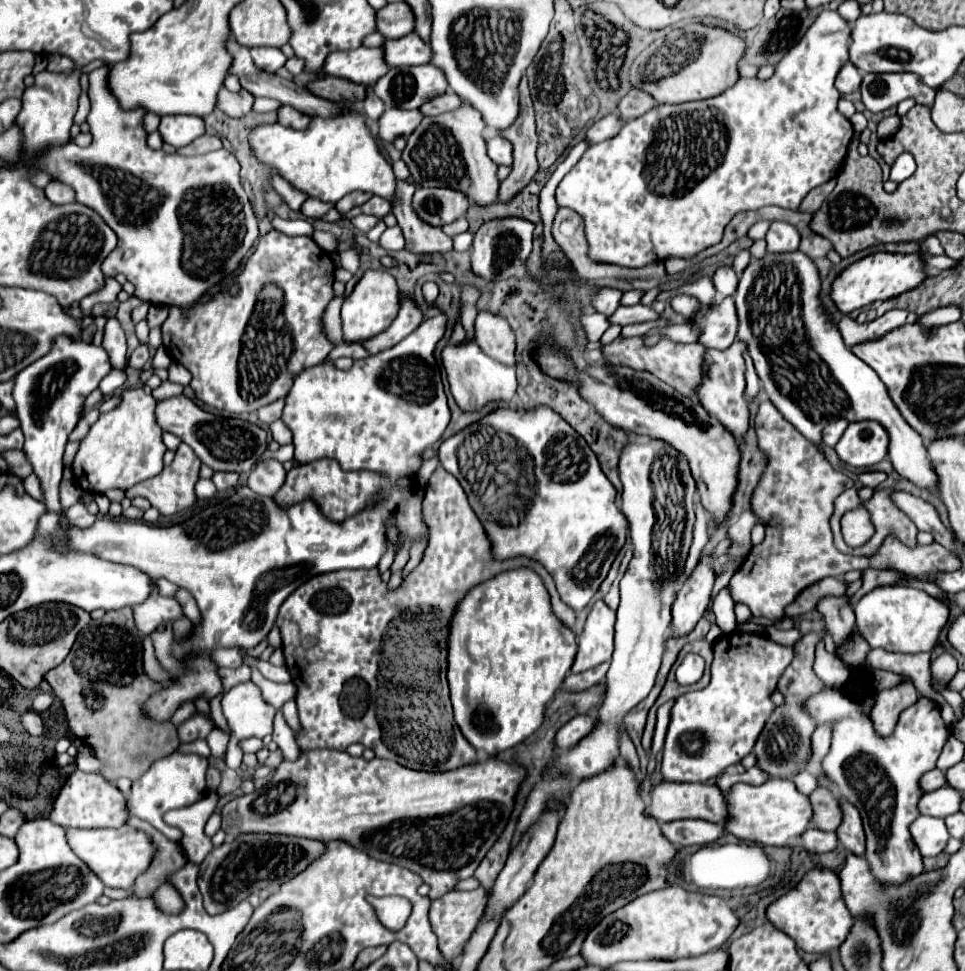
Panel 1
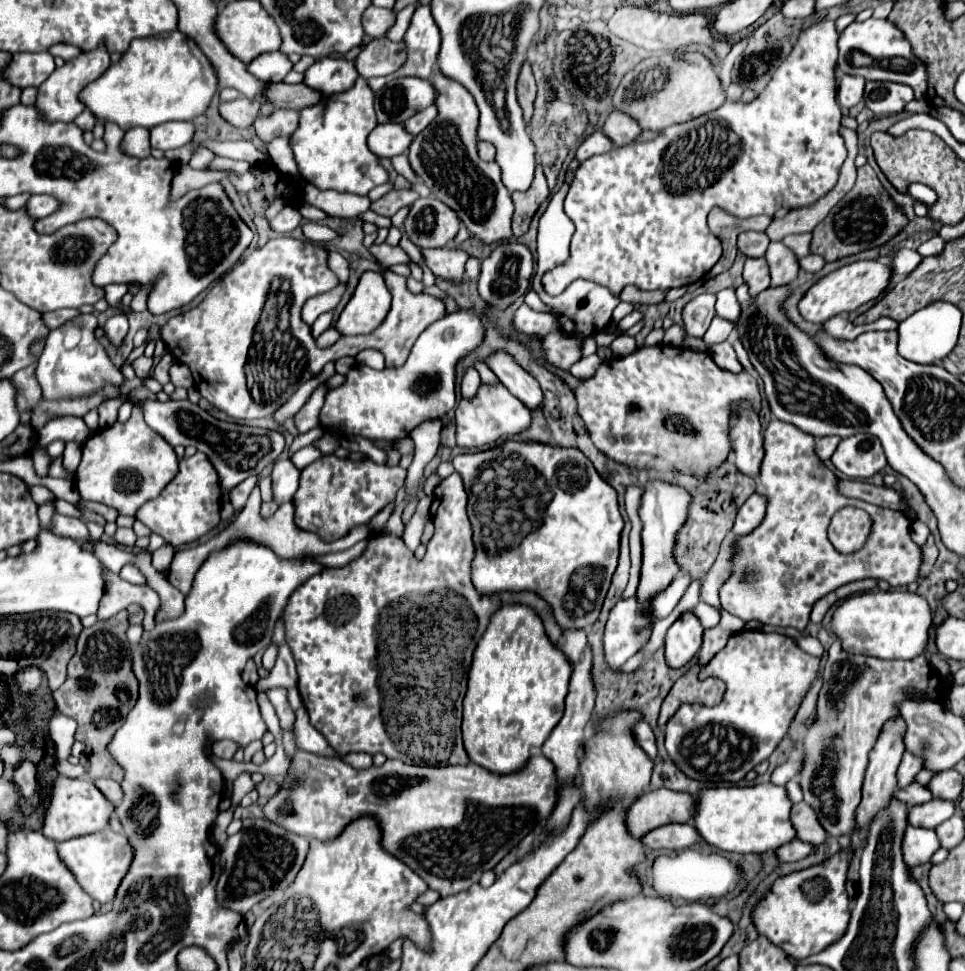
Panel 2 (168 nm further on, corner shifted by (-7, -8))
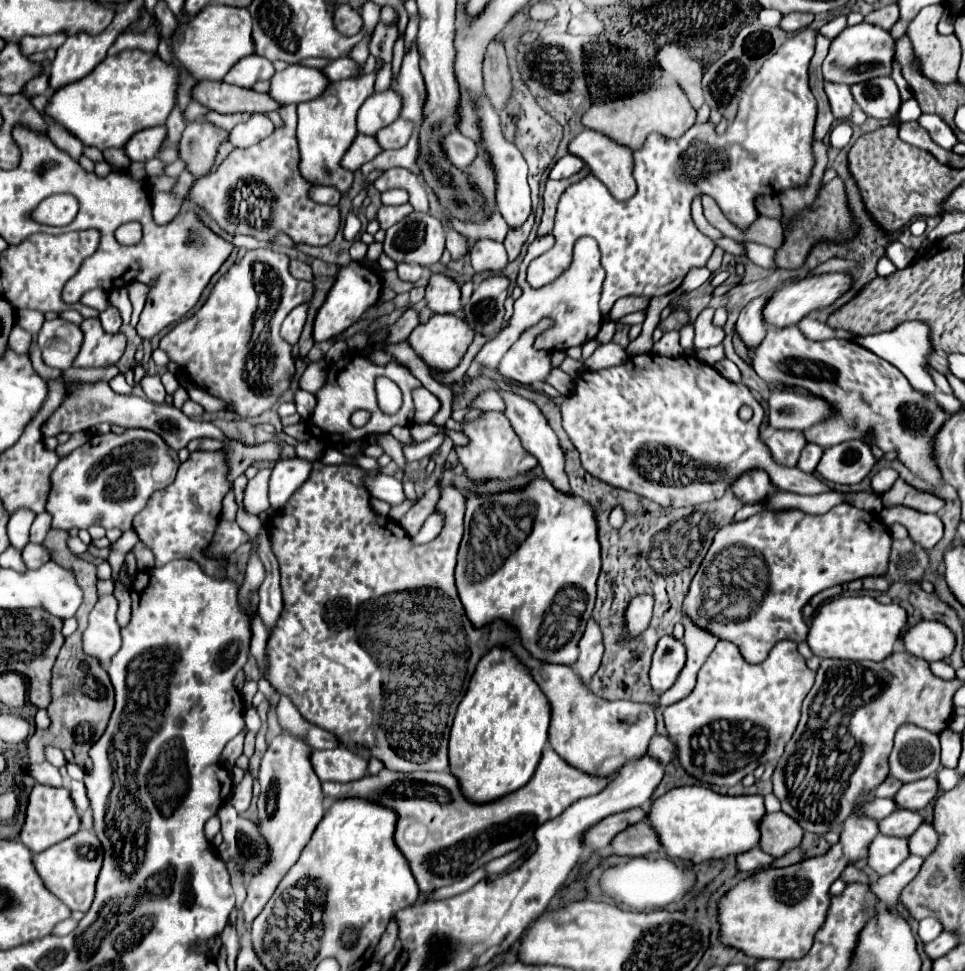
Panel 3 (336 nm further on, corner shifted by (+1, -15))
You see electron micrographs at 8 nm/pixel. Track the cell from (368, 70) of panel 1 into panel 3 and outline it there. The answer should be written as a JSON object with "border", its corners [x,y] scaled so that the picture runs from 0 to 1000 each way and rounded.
{"border":[[[305,66],[282,78],[282,91],[278,97],[290,107],[311,107],[330,101],[340,87],[342,82],[334,72]]]}

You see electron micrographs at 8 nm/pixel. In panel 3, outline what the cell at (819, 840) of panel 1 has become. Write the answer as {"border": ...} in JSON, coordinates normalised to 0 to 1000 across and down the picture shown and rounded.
{"border":[[[779,873],[765,882],[765,894],[771,898],[783,898],[783,896],[798,894],[802,888],[804,888],[804,884],[790,877],[790,873]]]}

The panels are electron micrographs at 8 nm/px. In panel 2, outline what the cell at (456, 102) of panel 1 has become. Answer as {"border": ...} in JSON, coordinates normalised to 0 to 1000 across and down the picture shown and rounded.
{"border":[[[446,108],[444,112],[437,112],[437,114],[431,116],[429,120],[425,120],[425,123],[419,127],[419,133],[423,133],[423,137],[431,141],[450,120],[452,120],[452,110]]]}

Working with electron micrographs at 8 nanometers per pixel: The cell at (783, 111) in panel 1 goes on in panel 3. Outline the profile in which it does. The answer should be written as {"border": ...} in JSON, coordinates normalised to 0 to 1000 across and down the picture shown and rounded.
{"border":[[[833,29],[825,37],[817,39],[812,47],[808,47],[808,51],[788,70],[783,80],[775,87],[767,103],[765,117],[750,138],[744,138],[742,130],[736,124],[730,128],[719,128],[703,144],[692,144],[684,138],[674,138],[667,150],[657,157],[657,185],[661,189],[661,196],[655,204],[638,206],[630,198],[628,189],[622,189],[622,185],[613,181],[613,177],[601,187],[589,192],[578,208],[574,229],[576,251],[572,257],[551,268],[551,272],[547,274],[547,292],[551,297],[560,297],[576,288],[576,284],[580,284],[580,280],[584,280],[584,276],[593,272],[593,257],[597,247],[601,243],[613,243],[622,253],[624,276],[628,278],[628,288],[622,307],[622,319],[626,323],[632,321],[632,313],[647,305],[694,303],[701,297],[705,297],[707,288],[717,276],[732,274],[741,255],[740,249],[728,242],[717,227],[715,210],[719,202],[727,202],[727,198],[732,198],[742,206],[742,210],[754,222],[754,227],[759,227],[767,235],[773,235],[783,227],[785,220],[781,214],[783,202],[802,202],[817,194],[835,192],[844,173],[841,136],[846,128],[846,101],[837,89],[837,66],[844,58],[844,45],[846,33],[841,29]]]}

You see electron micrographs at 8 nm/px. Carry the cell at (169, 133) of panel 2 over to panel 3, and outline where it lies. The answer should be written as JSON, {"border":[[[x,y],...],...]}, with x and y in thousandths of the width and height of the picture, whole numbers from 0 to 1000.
{"border":[[[160,130],[160,132],[141,136],[128,150],[133,163],[141,165],[141,167],[153,167],[155,163],[164,161],[164,157],[172,144],[172,136],[174,136],[172,130]]]}

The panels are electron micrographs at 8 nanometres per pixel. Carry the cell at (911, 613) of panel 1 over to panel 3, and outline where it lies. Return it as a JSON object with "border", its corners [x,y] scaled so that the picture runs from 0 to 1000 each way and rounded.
{"border":[[[873,614],[852,622],[850,630],[841,639],[835,661],[850,678],[912,682],[916,676],[924,674],[939,643],[941,632],[933,622],[912,622],[902,614]]]}

